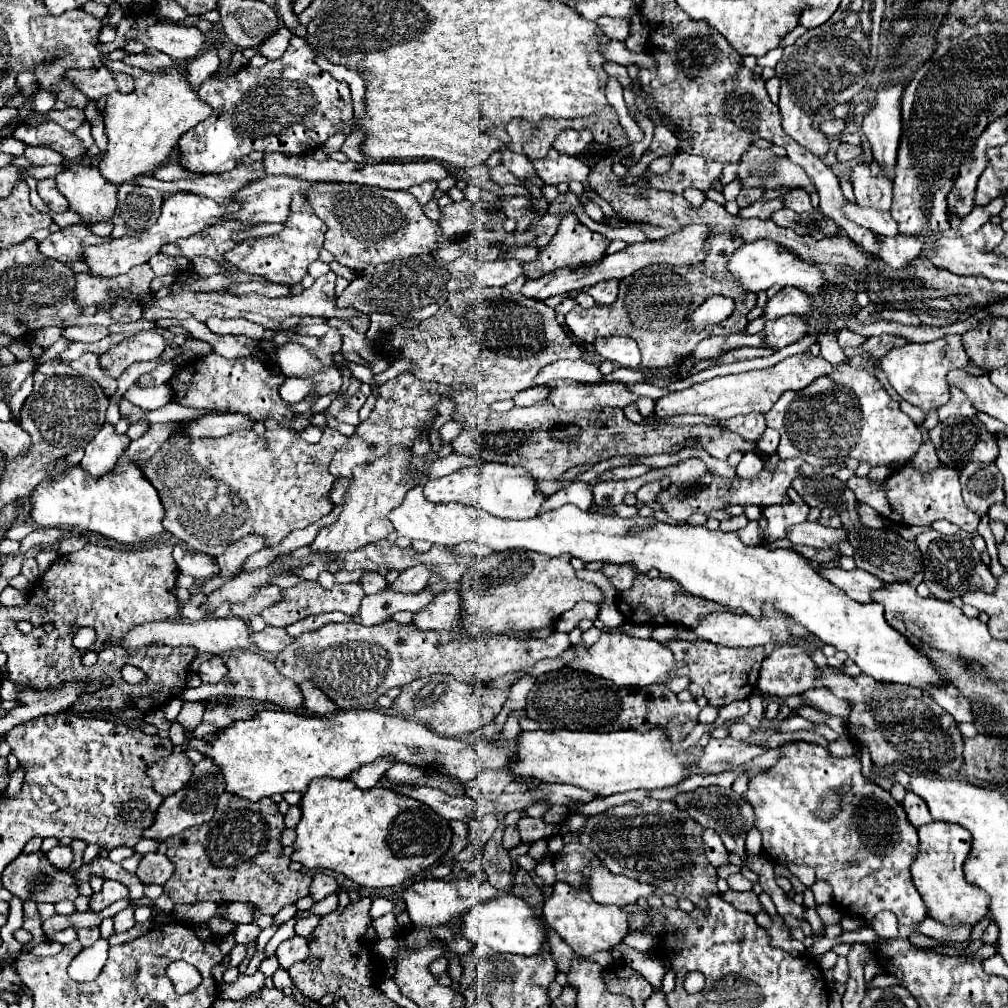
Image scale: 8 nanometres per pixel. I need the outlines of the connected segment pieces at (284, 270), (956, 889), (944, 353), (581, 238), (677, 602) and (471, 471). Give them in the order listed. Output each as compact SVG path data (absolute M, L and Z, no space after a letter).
M294 195L292 213L284 223L282 233L260 237L260 239L246 239L240 245L236 245L232 251L228 251L224 257L244 273L262 275L272 283L296 285L308 273L308 265L318 259L318 253L324 245L324 233L326 233L324 221L316 217L314 209L308 205L308 201L302 195Z
M932 821L928 825L918 827L918 835L920 835L920 851L910 871L912 881L926 903L928 915L948 927L960 923L976 925L984 915L988 915L988 897L986 893L982 893L964 879L962 865L972 849L970 833L960 825Z
M944 335L942 339L936 339L932 343L910 343L888 351L880 361L880 369L884 371L888 383L900 395L900 399L920 407L928 415L928 411L940 409L950 399L950 391L944 381L946 373L950 369L966 367L968 363L970 361L960 335Z
M566 215L560 221L560 229L556 231L556 235L548 243L548 247L538 253L538 259L530 261L530 263L524 263L526 277L528 279L540 279L542 275L548 275L548 273L552 273L560 267L576 267L576 265L584 265L584 263L596 263L598 259L604 257L604 251L606 251L608 243L610 241L604 235L594 233L586 225L582 225L576 215Z
M646 575L636 577L634 587L630 591L622 591L616 595L616 607L618 611L626 617L628 623L634 625L684 625L686 629L696 629L696 625L700 625L700 617L708 615L708 613L722 613L722 611L734 612L742 614L742 609L734 610L722 607L718 603L712 601L704 601L700 597L690 597L690 593L684 593L684 589L680 589L680 585L676 585L676 581L672 579L650 579Z
M482 463L482 465L472 465L472 467L466 465L452 475L432 479L424 485L424 497L432 503L452 503L452 501L470 503L500 519L536 517L542 501L546 499L538 491L536 481L530 477L530 473L526 469L510 467L510 465L502 465L502 463Z

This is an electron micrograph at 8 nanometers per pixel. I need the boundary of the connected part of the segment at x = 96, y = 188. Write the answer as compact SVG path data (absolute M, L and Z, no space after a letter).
M64 163L62 171L54 177L58 191L68 199L70 209L76 211L86 223L100 223L110 221L116 209L116 187L110 185L96 167L90 167L86 163Z

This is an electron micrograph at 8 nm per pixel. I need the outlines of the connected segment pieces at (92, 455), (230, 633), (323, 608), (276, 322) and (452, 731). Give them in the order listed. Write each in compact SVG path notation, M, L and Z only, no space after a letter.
M106 423L106 425L102 427L102 431L86 445L84 457L82 457L82 461L80 461L80 467L82 467L84 471L88 471L88 475L92 475L92 477L104 477L104 473L112 473L116 461L124 455L124 451L128 449L128 445L130 445L130 441L128 441L124 435L116 435L116 433L114 433L114 427Z
M228 617L228 619L202 619L202 621L182 621L182 623L174 623L174 621L152 621L152 623L144 623L134 627L132 631L128 631L124 635L122 647L128 651L134 649L144 649L144 647L152 647L152 645L170 645L170 647L184 647L190 645L198 649L198 653L212 653L212 655L224 655L224 653L232 653L238 649L248 649L250 647L250 631L248 625L240 619L240 617Z
M304 581L292 589L284 589L284 601L270 609L264 609L262 619L272 627L286 627L286 625L292 625L292 623L308 617L308 615L318 615L318 613L342 611L346 615L356 615L362 599L364 599L364 591L362 591L360 583L342 583L332 589L324 589L316 581Z
M330 271L328 275L316 279L316 283L302 291L300 295L296 297L278 297L278 299L268 299L268 297L262 297L262 295L224 295L224 293L200 293L200 295L192 295L192 293L184 293L184 295L168 295L164 299L154 299L154 307L162 307L162 309L168 309L168 311L176 311L176 309L184 309L184 311L190 311L196 319L200 321L206 321L208 317L220 317L220 319L248 319L248 321L254 321L254 323L260 323L264 325L266 329L278 329L282 325L284 319L288 317L304 317L304 315L312 315L312 317L326 317L326 319L340 319L340 321L348 321L352 317L358 317L362 313L356 313L356 309L340 309L336 305L336 293L334 293L334 281L336 281L336 275Z
M452 675L424 677L404 685L398 699L394 699L392 709L402 717L416 719L428 725L428 729L436 731L442 737L460 737L464 733L478 731L484 725L488 725L502 711L510 695L510 689L506 689L506 693L484 693L478 697L474 695L474 689L476 685L460 683Z

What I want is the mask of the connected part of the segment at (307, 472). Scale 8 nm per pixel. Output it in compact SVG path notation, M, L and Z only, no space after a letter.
M266 421L266 427L266 435L256 435L254 431L230 433L220 439L188 439L184 435L174 435L148 463L140 465L166 507L164 527L190 545L192 551L220 557L220 553L224 553L232 541L244 537L244 533L256 533L266 539L266 545L276 545L290 531L304 529L332 513L334 503L328 493L336 477L328 473L328 465L334 451L342 447L348 437L326 427L320 443L310 445L296 431L286 431L276 425L276 421Z

